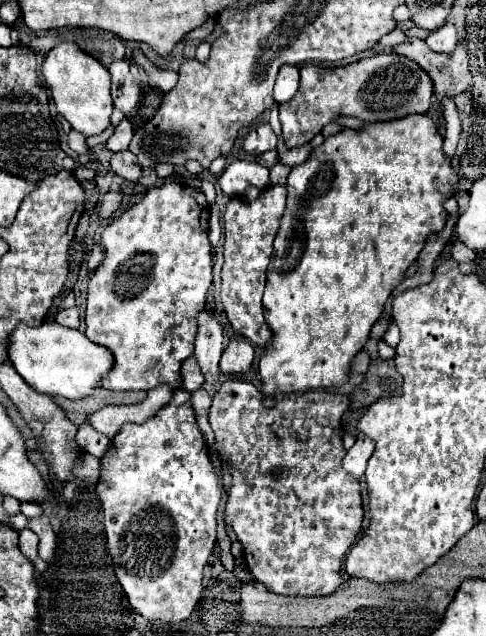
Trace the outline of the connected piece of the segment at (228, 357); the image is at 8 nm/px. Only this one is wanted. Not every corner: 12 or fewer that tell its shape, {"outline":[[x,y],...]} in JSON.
{"outline":[[231,340],[221,356],[223,374],[245,374],[255,350]]}

